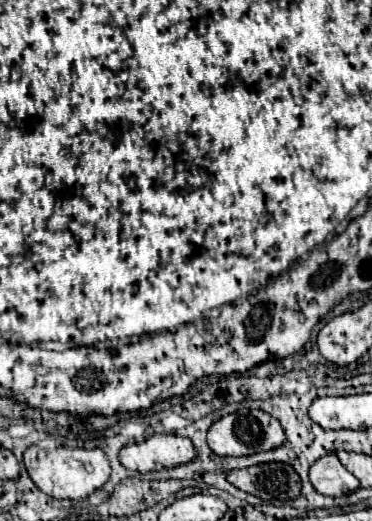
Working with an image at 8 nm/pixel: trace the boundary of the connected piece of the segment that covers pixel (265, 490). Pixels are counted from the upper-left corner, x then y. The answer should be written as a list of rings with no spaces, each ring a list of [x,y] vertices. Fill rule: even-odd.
[[[262,463],[248,469],[234,469],[228,471],[226,477],[238,489],[264,501],[290,501],[296,499],[302,489],[298,473],[286,463]]]

